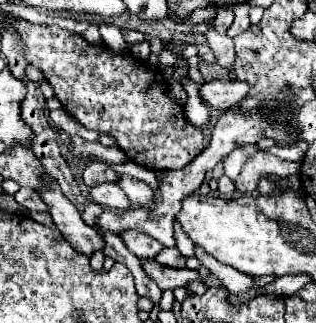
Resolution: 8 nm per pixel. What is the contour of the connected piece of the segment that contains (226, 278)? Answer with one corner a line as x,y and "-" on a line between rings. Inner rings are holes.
195,245
195,257
197,257
197,259
211,271
211,275
215,275
231,293
241,295
241,293
245,293
245,291
249,291
249,289
255,287
255,283
253,283
253,279
251,279
249,275
243,275
241,271
235,271
233,267
219,263
213,255
209,255
207,251
203,251
199,245

